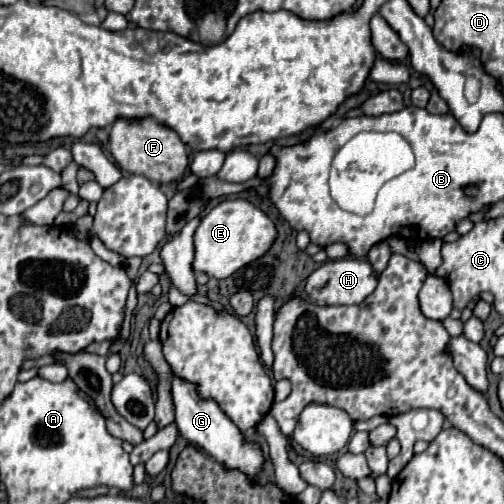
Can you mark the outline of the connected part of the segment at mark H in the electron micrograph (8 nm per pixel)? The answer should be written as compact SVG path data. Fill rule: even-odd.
M346 257L346 259L336 259L336 261L326 261L318 269L314 269L304 285L306 299L312 305L356 305L362 303L374 289L376 289L376 273L372 265L366 259L356 259L356 257Z

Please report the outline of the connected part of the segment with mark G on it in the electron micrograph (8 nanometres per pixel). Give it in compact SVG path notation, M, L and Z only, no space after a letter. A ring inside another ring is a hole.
M172 379L172 397L176 407L176 425L180 435L202 447L216 463L220 463L228 471L240 471L248 479L256 479L264 469L264 455L258 443L250 443L244 439L242 431L224 415L224 411L214 401L204 401L198 397L196 387L184 379Z

